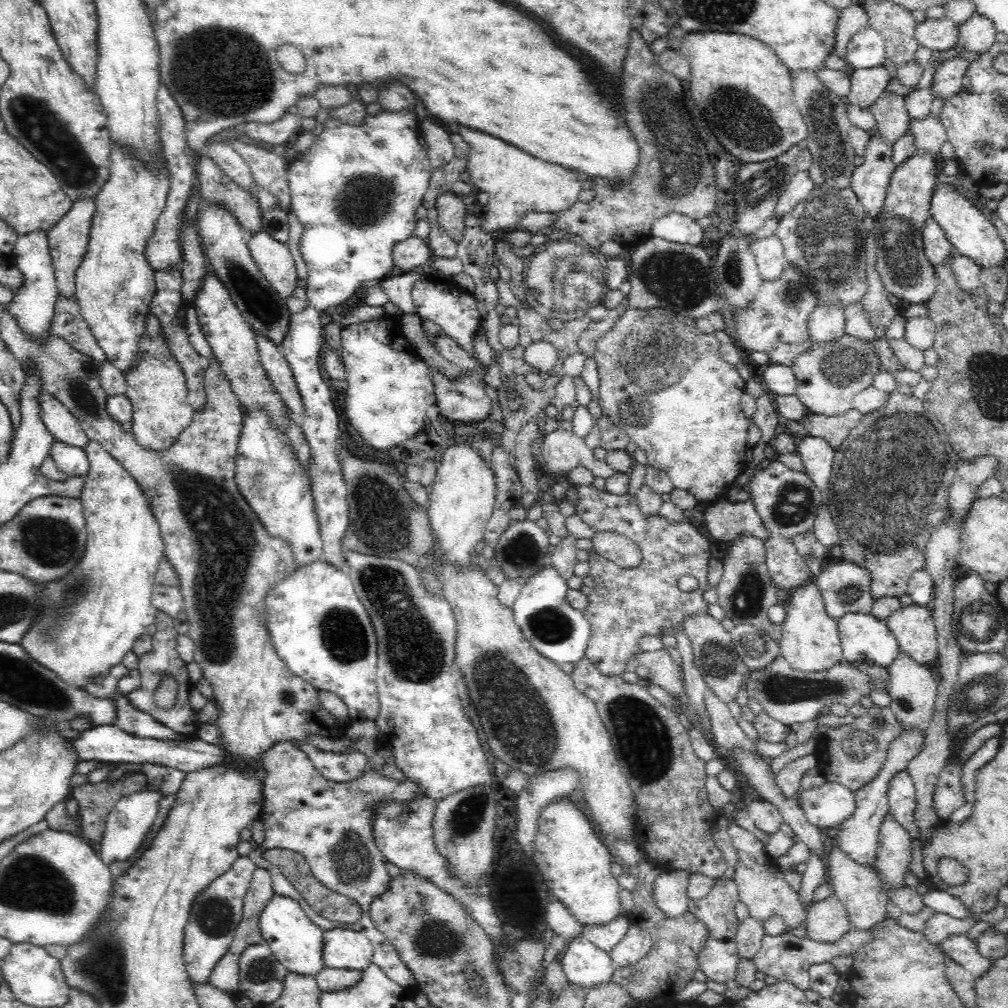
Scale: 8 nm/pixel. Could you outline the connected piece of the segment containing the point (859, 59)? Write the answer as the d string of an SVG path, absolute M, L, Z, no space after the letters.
M869 24L857 30L848 41L846 62L853 69L871 69L885 60L885 42Z

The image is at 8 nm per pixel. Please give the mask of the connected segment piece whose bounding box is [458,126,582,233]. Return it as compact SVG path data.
M460 126L458 133L469 144L469 159L466 167L466 180L472 182L481 192L487 192L489 201L483 211L482 232L492 233L497 229L516 229L518 219L525 212L550 212L572 208L578 202L582 182L576 171L546 162L512 146L499 138L478 130L466 130Z

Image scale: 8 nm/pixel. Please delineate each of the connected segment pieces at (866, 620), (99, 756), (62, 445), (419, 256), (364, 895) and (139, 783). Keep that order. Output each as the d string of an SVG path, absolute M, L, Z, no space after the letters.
M848 613L837 622L843 659L888 669L900 654L898 643L886 626L871 614Z
M116 725L92 726L90 729L81 732L78 738L72 739L72 744L81 754L81 760L83 761L100 760L101 762L118 764L154 764L174 768L184 773L226 762L224 752L200 738L192 738L186 741L138 738Z
M53 438L49 455L59 472L68 476L86 476L89 462L83 448Z
M416 235L394 243L391 246L391 257L394 268L398 268L402 273L410 273L414 268L423 266L433 258L426 239Z
M278 742L267 752L264 769L264 801L259 820L264 824L265 838L249 854L258 871L268 870L264 851L290 849L302 854L318 883L360 905L361 918L358 922L345 923L344 926L348 930L362 933L370 941L371 961L382 967L390 978L403 987L412 988L417 985L414 973L402 961L396 947L375 928L369 910L372 902L388 890L391 880L386 867L387 859L374 839L379 816L377 809L384 809L389 803L408 803L415 799L417 793L422 793L418 790L418 785L408 779L397 782L383 776L378 769L368 769L361 778L340 786L324 779L314 764L290 742Z
M134 773L128 778L123 778L118 782L98 782L98 784L84 783L81 786L74 787L72 790L72 799L76 799L80 806L80 822L79 833L86 837L90 843L97 846L104 835L107 817L115 808L117 802L122 798L130 797L131 795L142 793L147 786L147 777L142 773Z

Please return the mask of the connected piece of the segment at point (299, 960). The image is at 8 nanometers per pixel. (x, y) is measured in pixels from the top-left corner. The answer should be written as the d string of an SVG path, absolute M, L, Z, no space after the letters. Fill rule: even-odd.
M274 893L259 912L258 926L263 942L273 952L275 961L287 970L308 973L315 978L316 971L324 966L321 957L324 930L308 919L294 898Z

